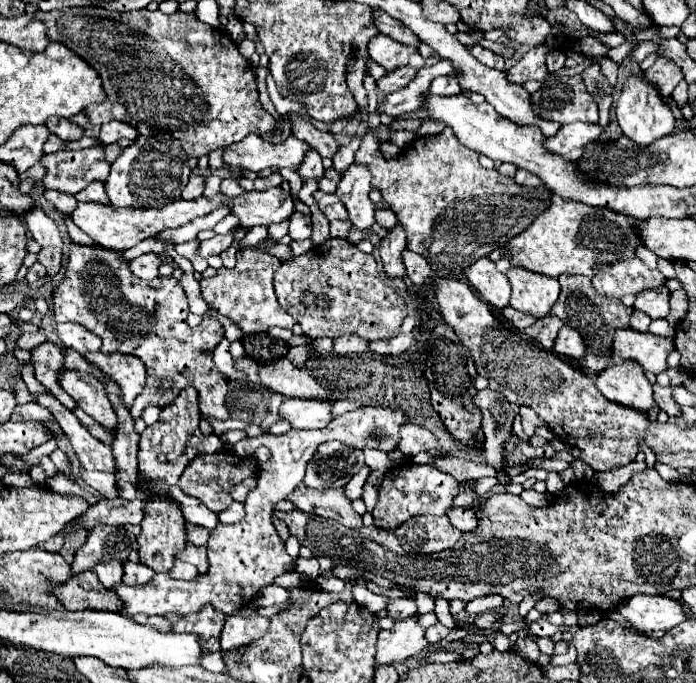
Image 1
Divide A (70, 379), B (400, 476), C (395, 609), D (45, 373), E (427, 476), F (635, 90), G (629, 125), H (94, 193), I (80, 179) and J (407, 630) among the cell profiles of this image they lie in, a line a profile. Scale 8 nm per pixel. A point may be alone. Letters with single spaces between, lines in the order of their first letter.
A
B E
C
D
F G
H
I
J

